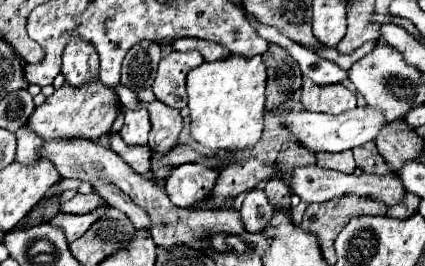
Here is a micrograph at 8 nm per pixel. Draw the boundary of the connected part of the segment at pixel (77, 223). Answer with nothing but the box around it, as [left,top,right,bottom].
[50,204,108,242]

